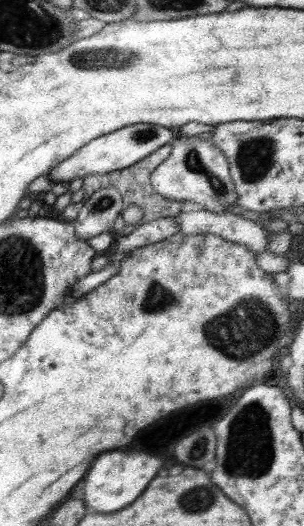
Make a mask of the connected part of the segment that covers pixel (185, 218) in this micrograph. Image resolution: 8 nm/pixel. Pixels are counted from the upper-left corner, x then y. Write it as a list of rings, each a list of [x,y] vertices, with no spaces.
[[[212,210],[179,213],[175,220],[184,235],[214,234],[248,247],[257,253],[264,253],[269,243],[267,231],[253,220],[241,214],[230,212],[212,213]]]

